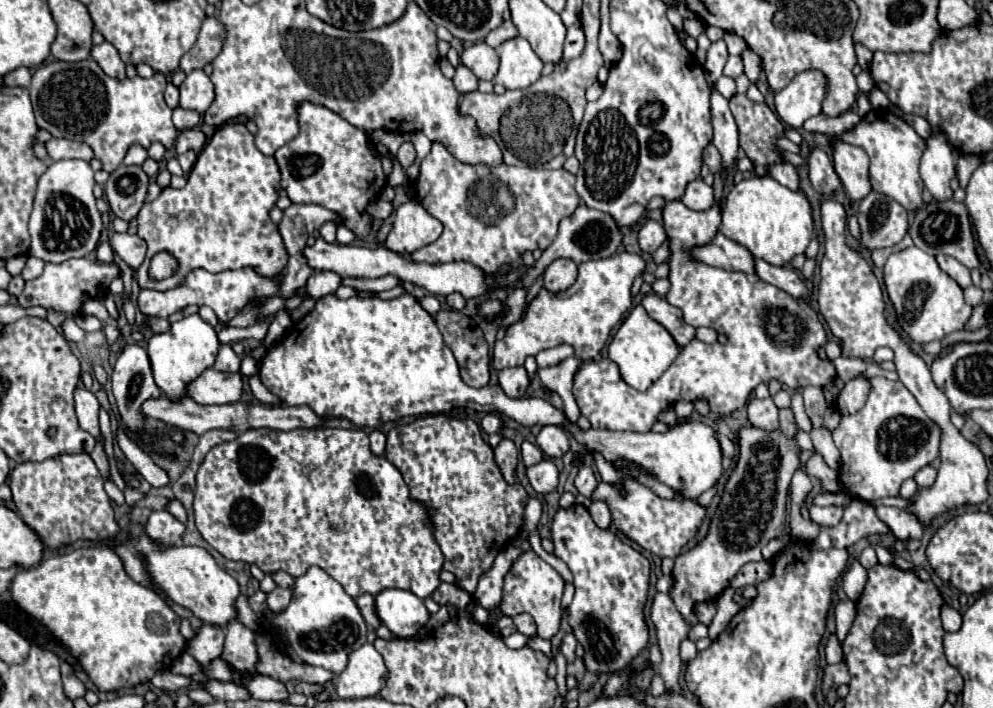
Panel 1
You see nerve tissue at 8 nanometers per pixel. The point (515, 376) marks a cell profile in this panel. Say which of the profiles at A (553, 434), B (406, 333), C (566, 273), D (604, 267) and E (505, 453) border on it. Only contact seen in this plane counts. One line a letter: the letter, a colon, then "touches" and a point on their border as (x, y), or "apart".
A: apart
B: touches (507, 395)
C: apart
D: touches (510, 366)
E: apart

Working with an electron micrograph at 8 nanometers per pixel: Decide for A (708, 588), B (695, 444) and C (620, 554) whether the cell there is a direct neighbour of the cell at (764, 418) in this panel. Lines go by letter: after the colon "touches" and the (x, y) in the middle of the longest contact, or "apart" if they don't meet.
A: touches (768, 431)
B: apart
C: apart

